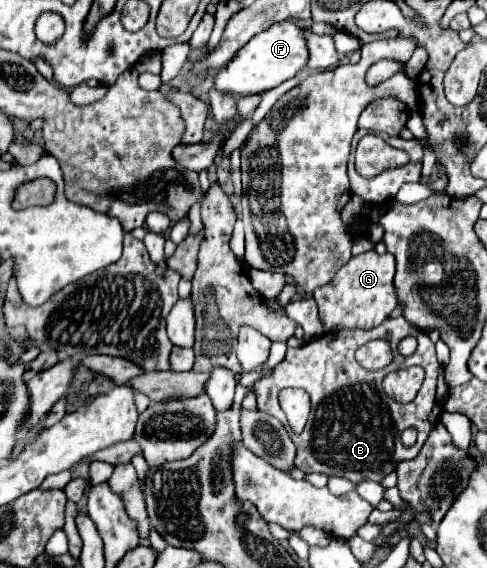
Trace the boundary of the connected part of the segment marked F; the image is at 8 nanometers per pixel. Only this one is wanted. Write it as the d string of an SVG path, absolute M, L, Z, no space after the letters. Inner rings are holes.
M295 21L275 23L267 31L255 35L245 47L237 51L237 55L219 71L215 79L215 87L231 95L263 93L281 85L287 79L293 79L301 69L307 67L307 63L309 63L307 27Z

